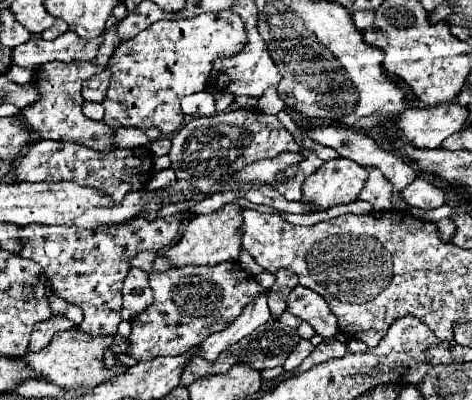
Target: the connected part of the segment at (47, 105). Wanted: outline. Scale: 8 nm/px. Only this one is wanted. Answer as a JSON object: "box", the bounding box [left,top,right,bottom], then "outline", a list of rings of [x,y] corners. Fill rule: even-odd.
{"box":[20,25,122,151],"outline":[[[112,25],[106,29],[106,35],[104,35],[104,41],[98,49],[96,59],[80,61],[80,63],[60,63],[60,61],[48,63],[46,65],[46,77],[40,77],[34,81],[34,89],[40,93],[40,99],[20,111],[20,119],[24,121],[28,131],[40,139],[78,141],[78,143],[84,143],[86,147],[96,149],[96,151],[110,151],[112,147],[108,147],[108,125],[102,121],[92,121],[82,113],[84,99],[82,99],[80,89],[82,89],[82,83],[86,79],[90,79],[92,75],[96,75],[104,69],[110,55],[114,53],[114,49],[120,43],[122,41],[118,37],[118,27]],[[112,41],[116,41],[116,43],[112,43]]]}

